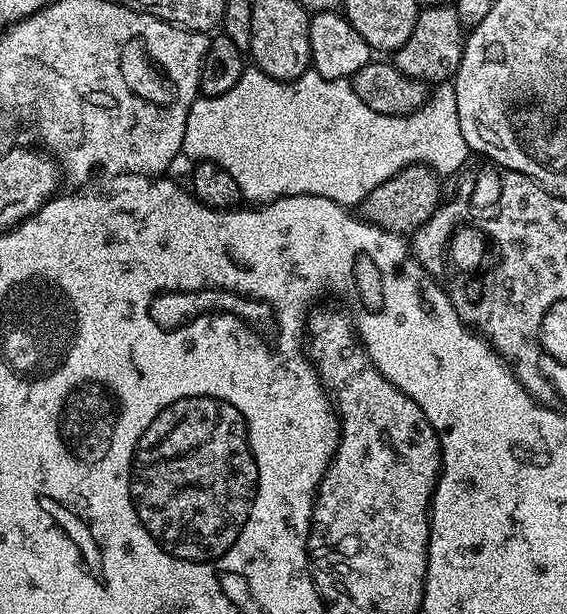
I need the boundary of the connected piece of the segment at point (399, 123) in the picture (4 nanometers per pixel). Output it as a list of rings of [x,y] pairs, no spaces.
[[[258,67],[244,68],[243,74],[229,91],[216,98],[204,97],[202,95],[195,98],[191,105],[191,110],[185,123],[185,139],[183,140],[183,153],[191,156],[195,161],[212,161],[217,163],[217,167],[225,167],[229,175],[233,175],[240,194],[247,197],[251,203],[266,203],[276,201],[282,197],[300,197],[301,195],[313,195],[314,197],[324,197],[333,199],[333,203],[348,207],[362,206],[363,201],[385,179],[397,175],[407,165],[418,165],[420,163],[430,165],[436,173],[446,175],[455,173],[469,158],[469,150],[465,143],[465,135],[461,135],[461,119],[457,119],[457,95],[455,94],[454,84],[439,83],[434,86],[433,96],[426,105],[418,109],[416,113],[410,113],[408,117],[394,117],[393,115],[377,115],[377,111],[369,111],[361,99],[357,99],[357,91],[353,91],[350,80],[346,77],[341,79],[325,79],[320,73],[308,71],[302,73],[300,77],[292,81],[278,81],[269,75],[262,73]]]

